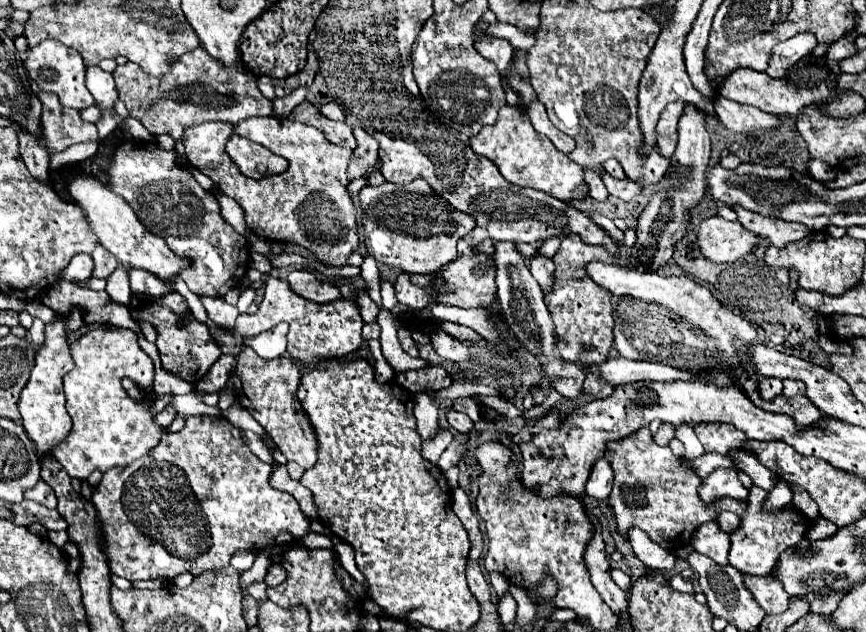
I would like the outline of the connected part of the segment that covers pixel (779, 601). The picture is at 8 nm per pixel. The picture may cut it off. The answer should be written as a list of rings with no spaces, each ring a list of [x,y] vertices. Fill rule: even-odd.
[[[746,576],[744,584],[766,614],[782,614],[788,608],[790,596],[784,592],[778,580],[770,580],[770,576],[768,578]]]

